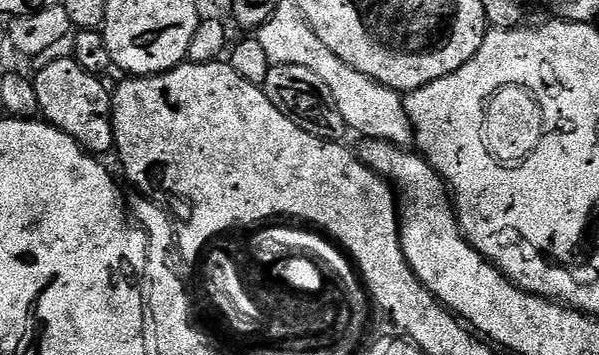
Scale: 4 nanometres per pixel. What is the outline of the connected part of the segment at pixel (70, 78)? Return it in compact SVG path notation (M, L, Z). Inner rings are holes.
M74 57L55 59L47 63L39 72L34 72L35 88L37 89L37 105L39 115L46 122L52 123L61 133L73 137L96 157L103 157L115 146L115 134L111 124L111 96L100 76L89 73Z

